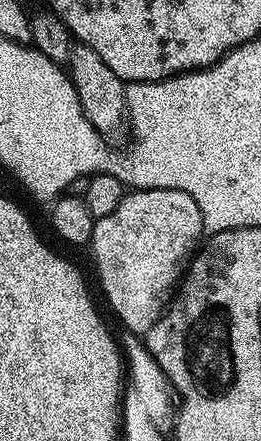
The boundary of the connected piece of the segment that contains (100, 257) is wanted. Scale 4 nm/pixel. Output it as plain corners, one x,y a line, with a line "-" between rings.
180,189
131,190
123,194
120,205
116,205
108,217
94,220
88,250
94,254
94,267
98,270
102,291
127,332
144,333
156,325
188,266
192,255
190,247
197,248
203,239
200,205

